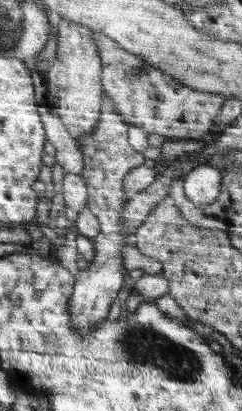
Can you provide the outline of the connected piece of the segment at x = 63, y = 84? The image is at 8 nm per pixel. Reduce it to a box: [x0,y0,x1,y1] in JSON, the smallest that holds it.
[46,19,107,150]

